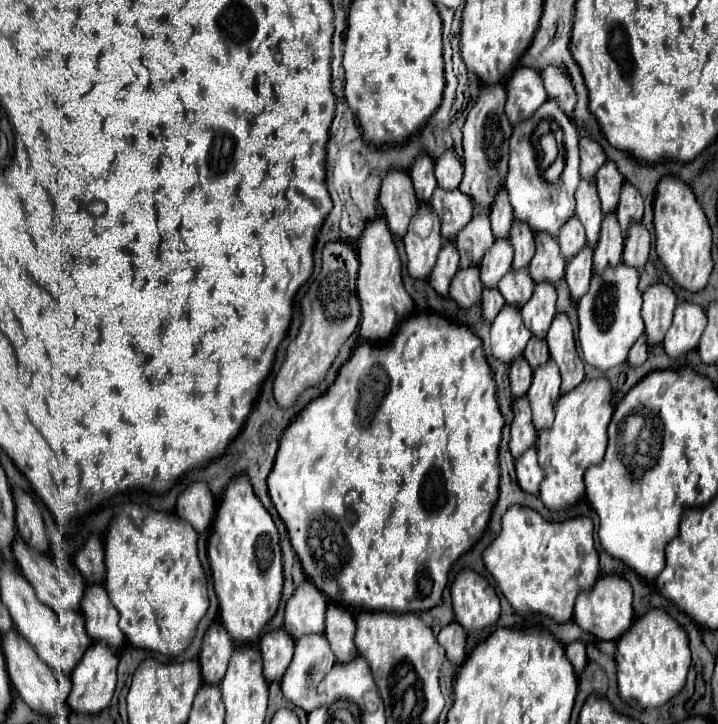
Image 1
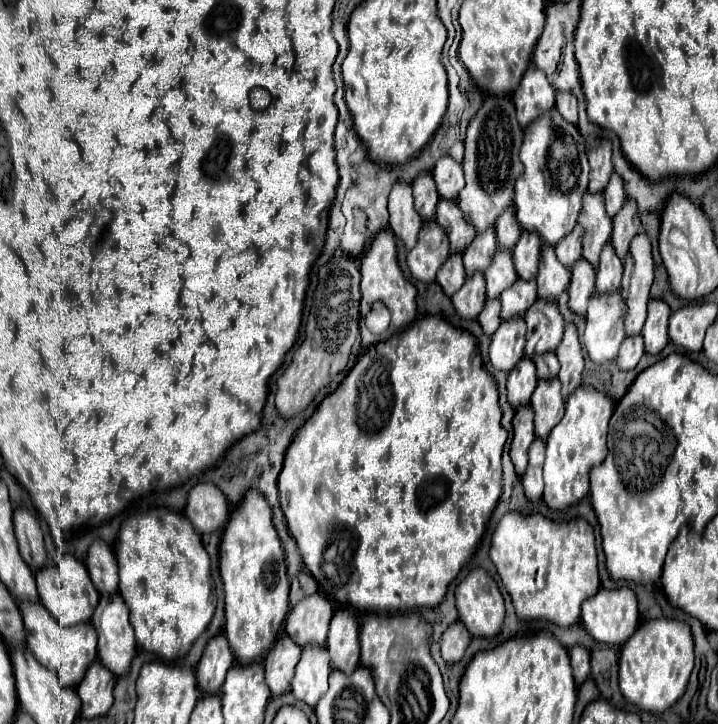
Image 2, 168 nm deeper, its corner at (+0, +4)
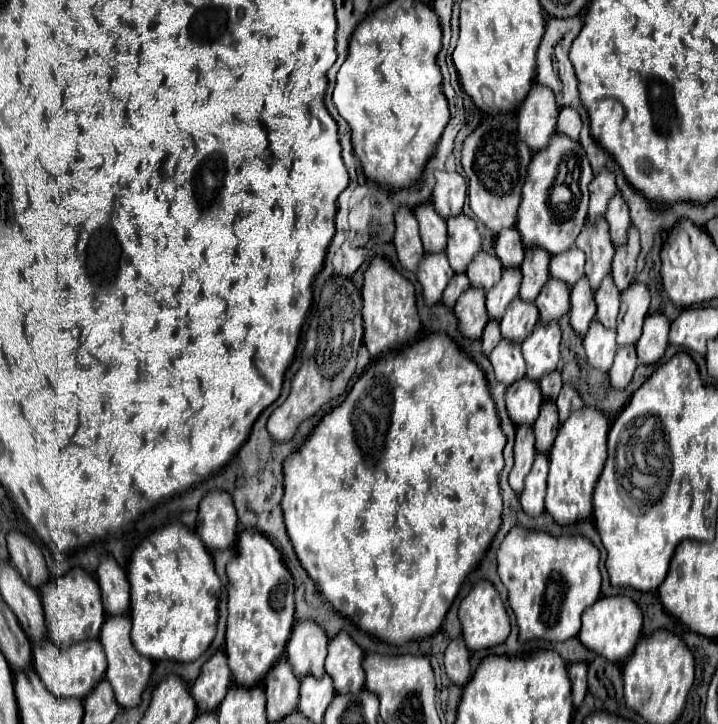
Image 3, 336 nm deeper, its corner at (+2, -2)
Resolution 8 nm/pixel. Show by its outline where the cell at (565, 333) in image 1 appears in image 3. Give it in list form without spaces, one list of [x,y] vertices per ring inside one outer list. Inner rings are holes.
[[[564,384],[562,392],[560,392],[558,400],[556,400],[556,406],[558,406],[558,412],[560,412],[560,422],[564,422],[570,412],[580,410],[584,404],[582,404],[582,398],[578,396],[576,388],[572,384]]]

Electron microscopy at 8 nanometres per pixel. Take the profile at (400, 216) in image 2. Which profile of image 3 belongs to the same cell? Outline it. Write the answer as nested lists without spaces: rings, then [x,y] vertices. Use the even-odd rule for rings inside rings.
[[[398,208],[398,212],[394,214],[394,222],[396,222],[396,234],[394,234],[396,256],[406,270],[414,272],[420,258],[424,256],[422,240],[418,234],[418,222],[412,210],[408,208]]]

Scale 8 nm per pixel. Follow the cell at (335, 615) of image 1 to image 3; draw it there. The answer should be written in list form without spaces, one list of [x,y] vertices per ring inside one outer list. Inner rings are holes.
[[[340,632],[330,640],[326,674],[332,676],[336,692],[358,692],[364,686],[362,658],[362,648],[350,638],[348,632]]]

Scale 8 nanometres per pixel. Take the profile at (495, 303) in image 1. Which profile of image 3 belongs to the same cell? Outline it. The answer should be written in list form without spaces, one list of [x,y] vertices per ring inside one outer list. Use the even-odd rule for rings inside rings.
[[[490,320],[482,332],[482,348],[484,348],[484,354],[490,354],[494,350],[494,346],[502,340],[502,334],[500,334],[500,322],[498,320]]]

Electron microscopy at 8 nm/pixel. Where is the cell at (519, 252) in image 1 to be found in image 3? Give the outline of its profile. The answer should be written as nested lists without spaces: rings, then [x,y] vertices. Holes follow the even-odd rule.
[[[526,248],[524,262],[520,264],[522,272],[522,286],[520,286],[520,298],[526,302],[536,300],[538,292],[548,280],[548,262],[550,254],[544,248]]]

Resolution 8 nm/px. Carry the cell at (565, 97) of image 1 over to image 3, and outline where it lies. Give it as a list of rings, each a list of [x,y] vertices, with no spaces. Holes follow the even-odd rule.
[[[560,108],[556,132],[562,132],[562,134],[570,136],[572,140],[578,140],[580,130],[582,130],[582,120],[580,120],[578,112],[574,112],[574,108]]]

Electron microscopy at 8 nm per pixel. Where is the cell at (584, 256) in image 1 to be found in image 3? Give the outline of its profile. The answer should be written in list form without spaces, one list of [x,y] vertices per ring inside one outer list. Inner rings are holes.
[[[582,278],[570,290],[570,326],[580,336],[584,336],[586,330],[588,330],[588,324],[594,318],[594,314],[596,314],[594,290],[590,288],[588,280]]]

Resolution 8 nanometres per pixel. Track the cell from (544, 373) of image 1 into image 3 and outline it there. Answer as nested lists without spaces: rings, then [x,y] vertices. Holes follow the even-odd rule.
[[[544,400],[542,408],[540,408],[540,416],[534,422],[534,436],[536,436],[536,448],[538,452],[548,452],[552,448],[554,436],[560,428],[560,420],[558,420],[558,408],[554,400]]]

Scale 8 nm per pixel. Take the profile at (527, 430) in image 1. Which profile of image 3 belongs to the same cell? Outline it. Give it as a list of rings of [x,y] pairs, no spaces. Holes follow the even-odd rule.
[[[516,426],[516,442],[514,442],[514,468],[510,472],[510,486],[516,494],[522,492],[524,480],[532,468],[536,456],[532,426]]]

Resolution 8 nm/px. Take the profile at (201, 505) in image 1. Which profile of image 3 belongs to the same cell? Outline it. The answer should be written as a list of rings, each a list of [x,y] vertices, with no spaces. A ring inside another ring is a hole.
[[[210,490],[198,506],[196,532],[208,550],[230,548],[236,540],[236,510],[228,492]]]

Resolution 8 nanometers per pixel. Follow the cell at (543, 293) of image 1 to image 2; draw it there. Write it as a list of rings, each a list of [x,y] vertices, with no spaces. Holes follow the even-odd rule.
[[[538,298],[528,308],[526,326],[526,358],[536,358],[540,354],[554,352],[564,336],[564,318],[556,302],[544,302],[542,298]]]

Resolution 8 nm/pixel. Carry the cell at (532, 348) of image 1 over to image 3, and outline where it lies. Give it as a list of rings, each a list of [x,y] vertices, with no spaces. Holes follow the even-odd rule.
[[[558,370],[556,372],[548,372],[546,376],[542,376],[542,380],[538,380],[538,384],[542,388],[542,396],[544,398],[556,400],[558,398],[558,392],[562,388],[562,376],[560,376]]]

